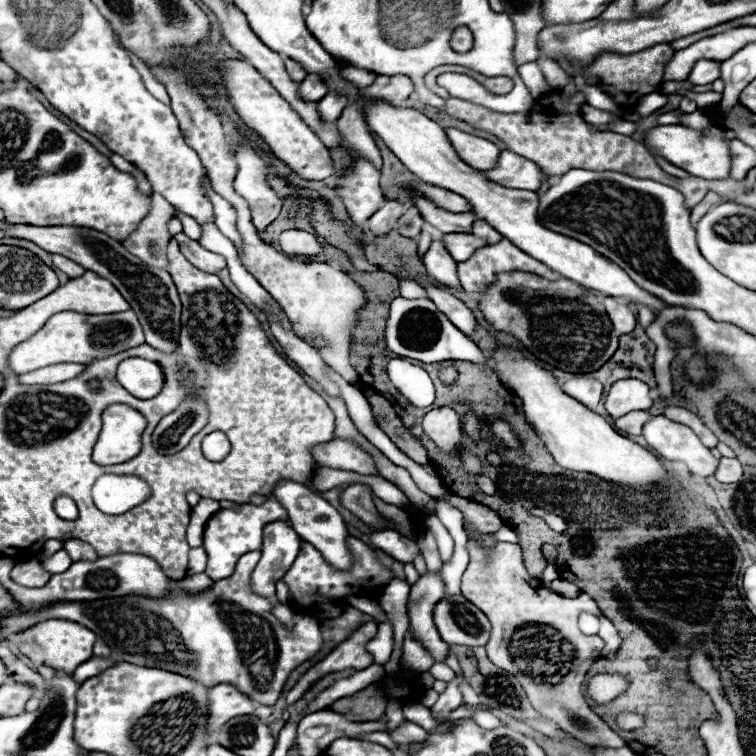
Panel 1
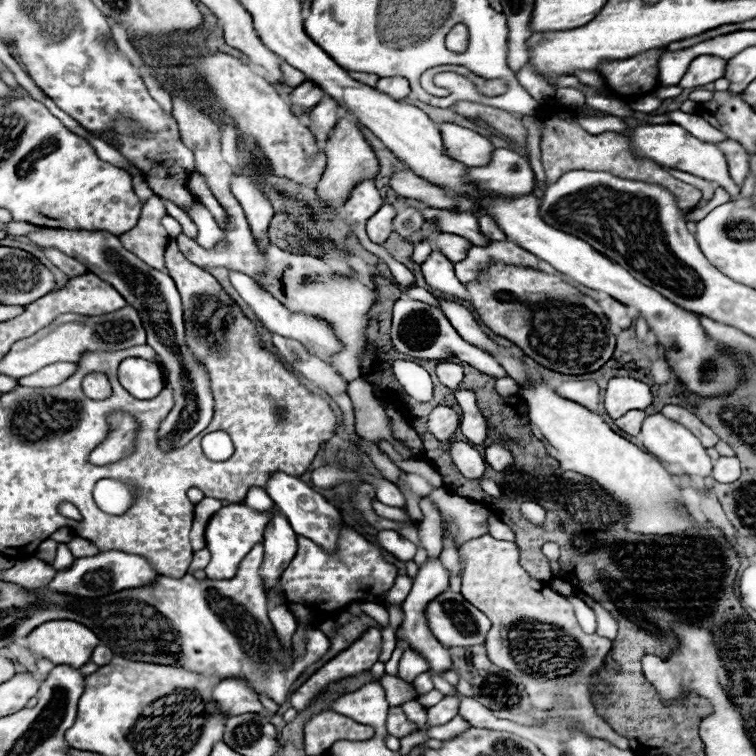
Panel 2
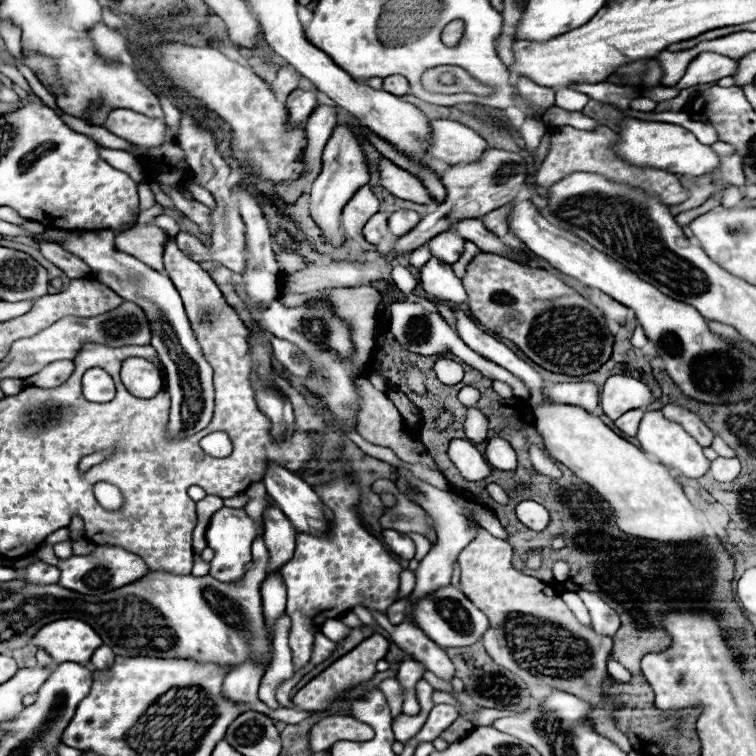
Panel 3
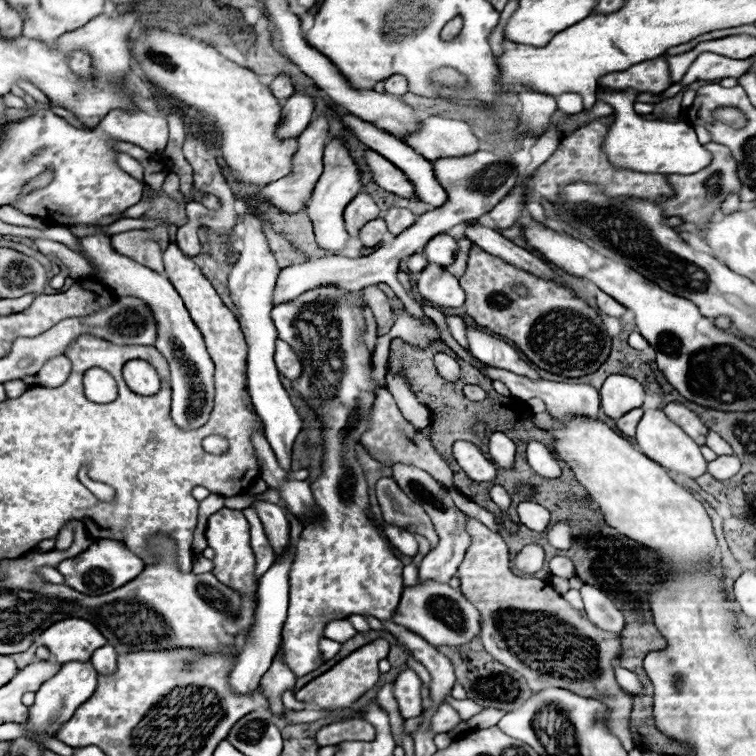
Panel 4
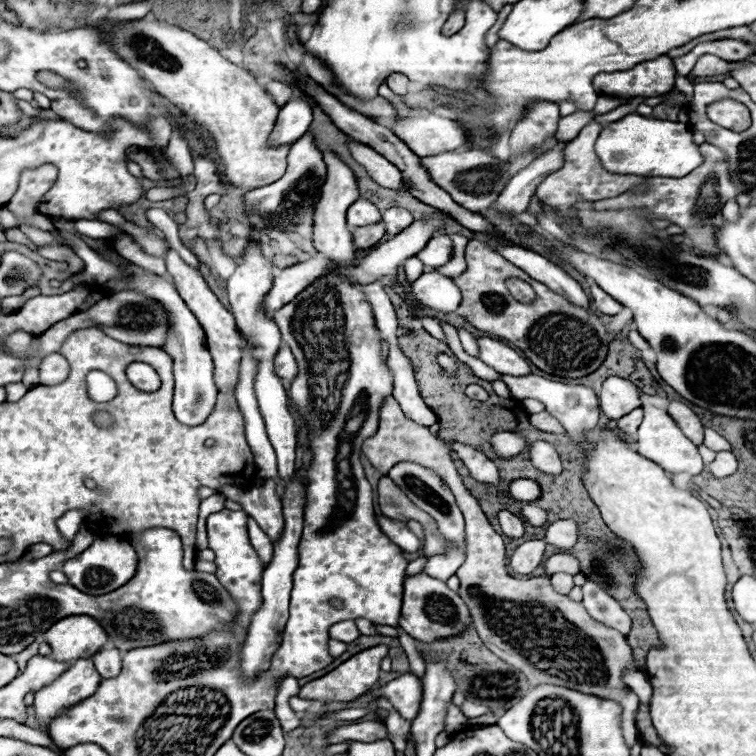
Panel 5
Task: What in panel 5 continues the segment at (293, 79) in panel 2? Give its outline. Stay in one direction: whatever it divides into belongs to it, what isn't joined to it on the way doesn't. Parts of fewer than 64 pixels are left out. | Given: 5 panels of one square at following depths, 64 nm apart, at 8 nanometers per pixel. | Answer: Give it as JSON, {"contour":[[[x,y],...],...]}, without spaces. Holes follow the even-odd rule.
{"contour":[[[272,80],[270,84],[266,84],[266,90],[270,92],[270,96],[276,100],[276,104],[284,104],[286,100],[292,98],[292,88],[284,82],[278,82],[278,80]]]}

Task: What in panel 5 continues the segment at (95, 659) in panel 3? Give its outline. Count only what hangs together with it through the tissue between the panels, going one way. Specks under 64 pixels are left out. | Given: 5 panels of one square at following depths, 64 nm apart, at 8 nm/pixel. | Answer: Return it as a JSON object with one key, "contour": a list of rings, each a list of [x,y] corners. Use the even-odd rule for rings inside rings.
{"contour":[[[106,646],[94,654],[94,664],[96,664],[96,670],[100,672],[102,678],[118,676],[120,662],[122,662],[122,654],[112,646]]]}

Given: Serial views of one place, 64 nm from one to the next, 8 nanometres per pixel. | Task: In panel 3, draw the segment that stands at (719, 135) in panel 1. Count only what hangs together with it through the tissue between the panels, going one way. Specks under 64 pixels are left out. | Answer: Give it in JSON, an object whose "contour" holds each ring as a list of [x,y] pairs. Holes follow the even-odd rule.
{"contour":[[[624,118],[620,130],[620,144],[616,144],[618,156],[622,156],[626,162],[634,166],[650,166],[650,168],[662,168],[672,174],[688,174],[688,176],[706,176],[714,174],[720,168],[718,154],[696,140],[692,132],[678,124],[668,122],[640,122],[636,118]],[[726,186],[726,188],[724,188],[724,192],[726,192],[726,204],[722,204],[722,206],[734,208],[734,206],[742,200],[742,192],[740,192],[740,188],[738,188],[738,186]]]}

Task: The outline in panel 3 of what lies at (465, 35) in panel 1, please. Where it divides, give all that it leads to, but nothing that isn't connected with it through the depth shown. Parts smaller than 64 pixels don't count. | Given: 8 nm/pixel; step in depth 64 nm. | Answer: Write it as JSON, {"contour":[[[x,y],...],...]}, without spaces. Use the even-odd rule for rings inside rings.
{"contour":[[[454,20],[450,22],[444,32],[442,32],[442,42],[450,48],[454,48],[458,42],[460,42],[464,33],[464,23],[462,20]]]}

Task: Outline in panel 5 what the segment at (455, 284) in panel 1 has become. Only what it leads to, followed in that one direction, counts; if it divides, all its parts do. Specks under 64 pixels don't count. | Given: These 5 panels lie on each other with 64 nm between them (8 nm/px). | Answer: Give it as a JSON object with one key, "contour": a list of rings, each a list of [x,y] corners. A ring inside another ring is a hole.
{"contour":[[[424,272],[412,284],[412,294],[416,304],[432,312],[454,312],[462,302],[458,286],[438,272]]]}

